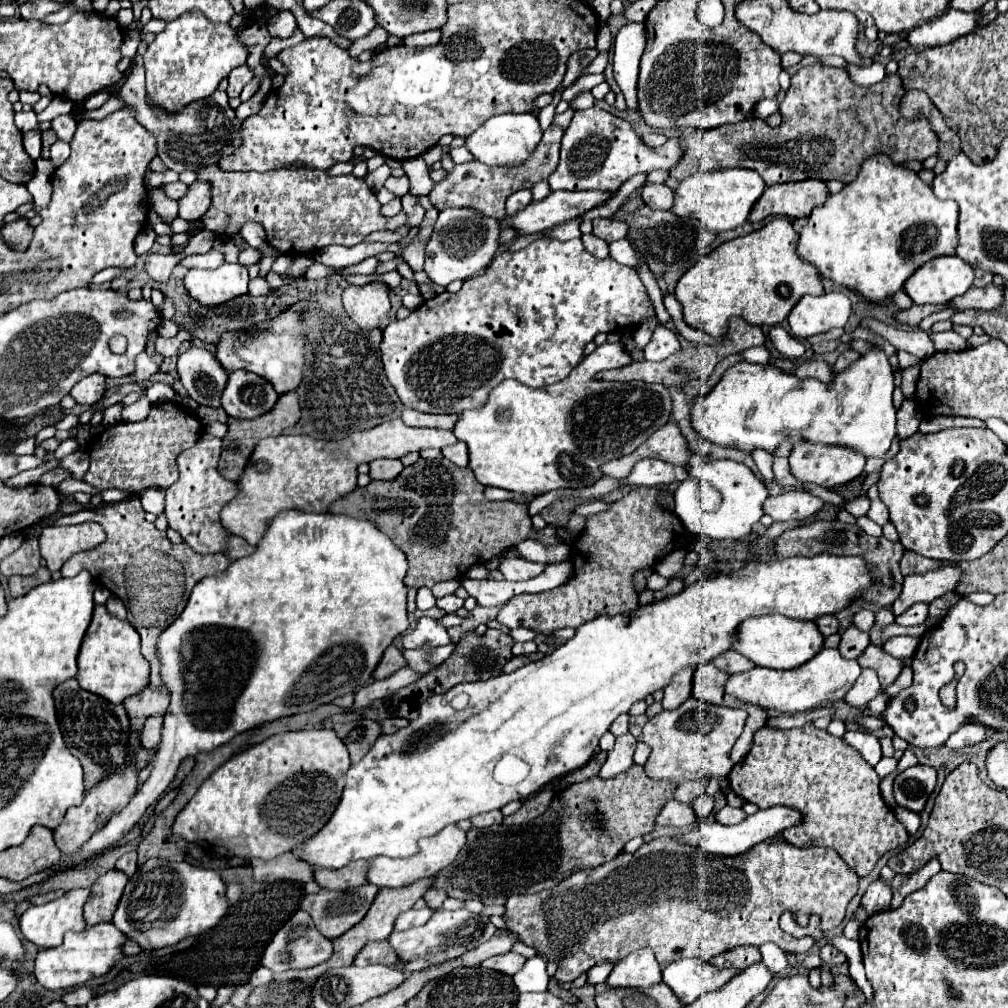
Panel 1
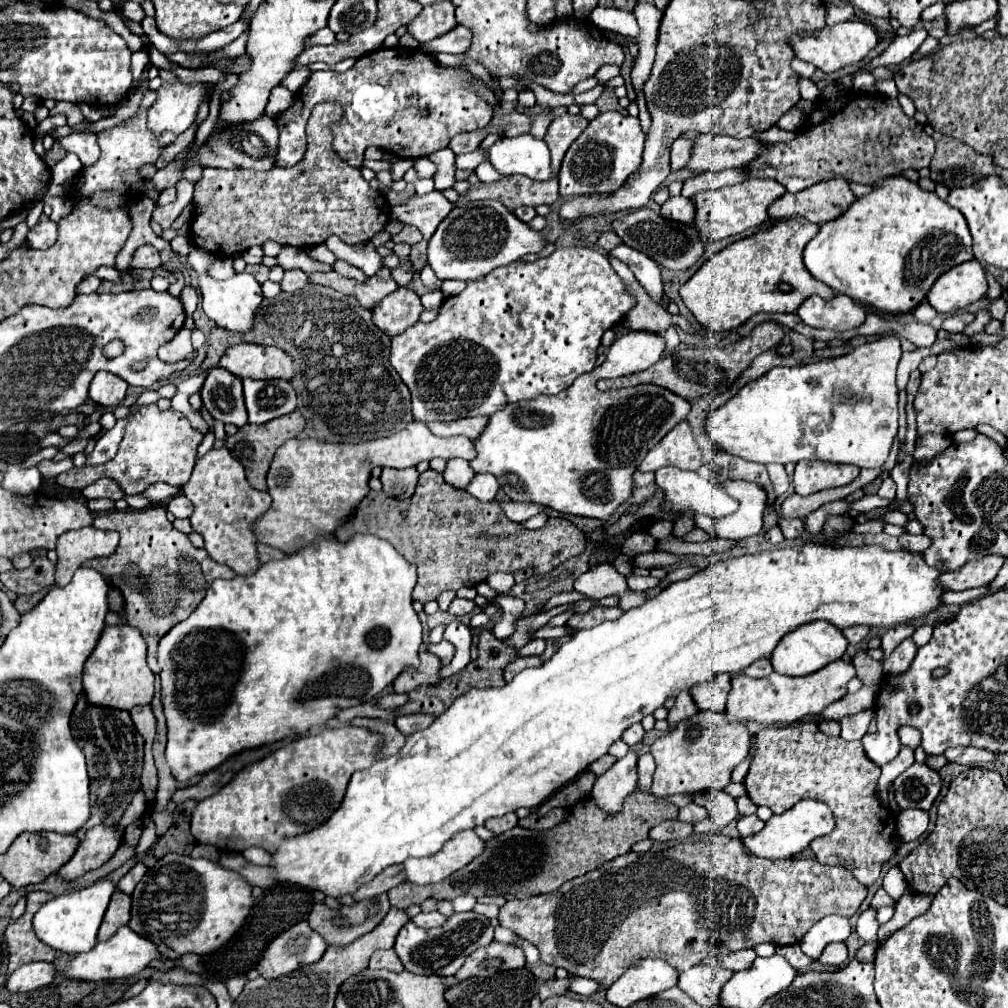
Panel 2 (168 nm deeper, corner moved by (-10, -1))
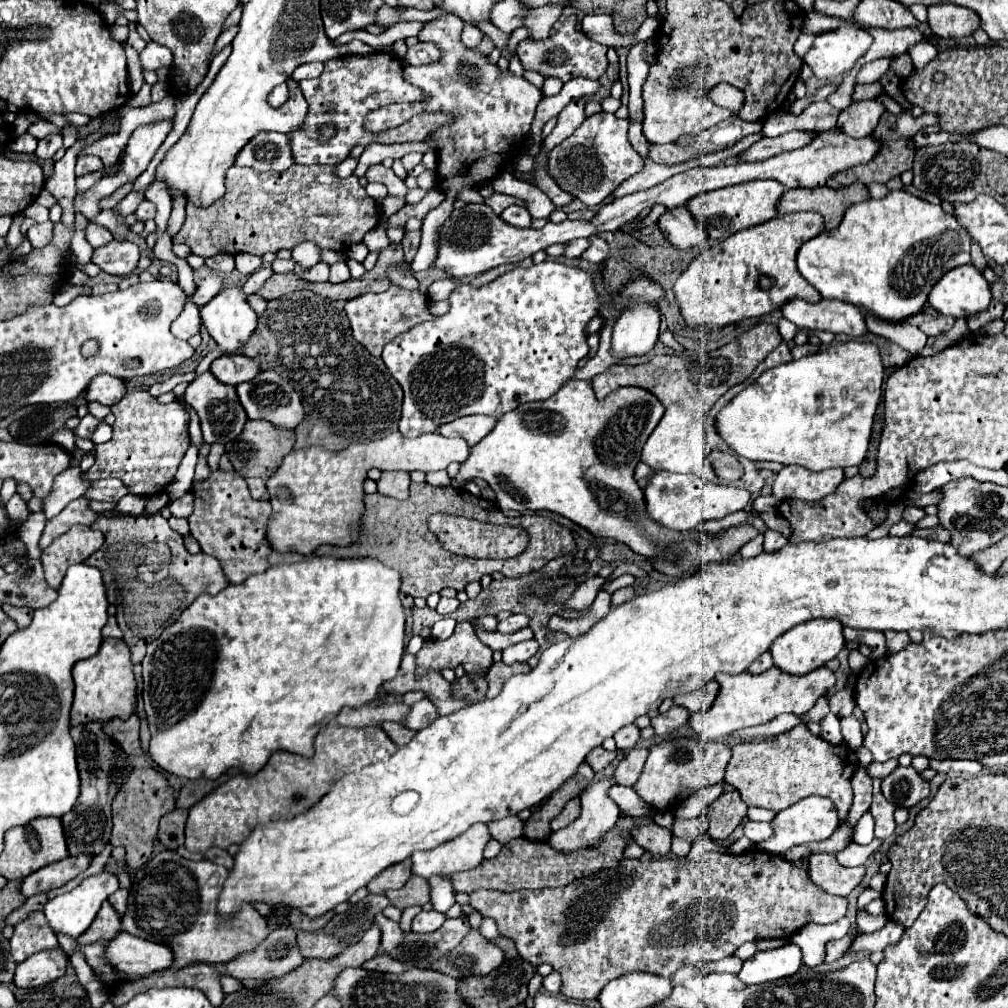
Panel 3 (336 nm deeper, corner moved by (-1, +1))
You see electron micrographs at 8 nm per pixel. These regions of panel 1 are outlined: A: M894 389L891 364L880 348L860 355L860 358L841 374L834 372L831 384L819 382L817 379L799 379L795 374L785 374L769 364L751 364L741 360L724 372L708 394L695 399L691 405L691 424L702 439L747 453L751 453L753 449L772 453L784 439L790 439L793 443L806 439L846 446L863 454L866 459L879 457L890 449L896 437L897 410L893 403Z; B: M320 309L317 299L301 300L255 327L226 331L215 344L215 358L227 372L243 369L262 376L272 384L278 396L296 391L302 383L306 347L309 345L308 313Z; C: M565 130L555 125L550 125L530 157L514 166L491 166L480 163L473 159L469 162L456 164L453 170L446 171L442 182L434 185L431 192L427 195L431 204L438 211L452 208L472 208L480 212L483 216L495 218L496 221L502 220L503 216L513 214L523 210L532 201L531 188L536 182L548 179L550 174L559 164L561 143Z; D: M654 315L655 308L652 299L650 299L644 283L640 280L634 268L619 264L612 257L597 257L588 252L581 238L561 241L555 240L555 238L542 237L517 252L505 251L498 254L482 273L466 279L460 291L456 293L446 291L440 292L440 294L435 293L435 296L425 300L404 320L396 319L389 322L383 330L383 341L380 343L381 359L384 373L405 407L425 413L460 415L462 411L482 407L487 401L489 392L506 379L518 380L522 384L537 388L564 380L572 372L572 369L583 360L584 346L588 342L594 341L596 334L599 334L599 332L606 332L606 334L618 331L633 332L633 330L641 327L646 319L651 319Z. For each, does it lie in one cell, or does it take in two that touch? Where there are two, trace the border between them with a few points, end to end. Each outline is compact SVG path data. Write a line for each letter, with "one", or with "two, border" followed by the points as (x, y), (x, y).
A: one
B: one
C: two, border (529, 189), (522, 188), (515, 191), (506, 200), (504, 208), (508, 213)
D: one

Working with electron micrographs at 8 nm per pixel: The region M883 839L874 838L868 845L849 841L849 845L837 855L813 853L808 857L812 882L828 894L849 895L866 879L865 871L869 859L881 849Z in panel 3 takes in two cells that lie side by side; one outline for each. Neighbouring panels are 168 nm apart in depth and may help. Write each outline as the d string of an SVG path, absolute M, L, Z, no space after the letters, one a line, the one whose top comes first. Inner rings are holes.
M874 838L868 845L860 845L849 841L849 845L837 854L840 865L844 867L866 866L876 851L881 849L883 839Z
M813 853L808 860L812 882L828 894L847 896L867 879L866 866L844 867L836 854Z

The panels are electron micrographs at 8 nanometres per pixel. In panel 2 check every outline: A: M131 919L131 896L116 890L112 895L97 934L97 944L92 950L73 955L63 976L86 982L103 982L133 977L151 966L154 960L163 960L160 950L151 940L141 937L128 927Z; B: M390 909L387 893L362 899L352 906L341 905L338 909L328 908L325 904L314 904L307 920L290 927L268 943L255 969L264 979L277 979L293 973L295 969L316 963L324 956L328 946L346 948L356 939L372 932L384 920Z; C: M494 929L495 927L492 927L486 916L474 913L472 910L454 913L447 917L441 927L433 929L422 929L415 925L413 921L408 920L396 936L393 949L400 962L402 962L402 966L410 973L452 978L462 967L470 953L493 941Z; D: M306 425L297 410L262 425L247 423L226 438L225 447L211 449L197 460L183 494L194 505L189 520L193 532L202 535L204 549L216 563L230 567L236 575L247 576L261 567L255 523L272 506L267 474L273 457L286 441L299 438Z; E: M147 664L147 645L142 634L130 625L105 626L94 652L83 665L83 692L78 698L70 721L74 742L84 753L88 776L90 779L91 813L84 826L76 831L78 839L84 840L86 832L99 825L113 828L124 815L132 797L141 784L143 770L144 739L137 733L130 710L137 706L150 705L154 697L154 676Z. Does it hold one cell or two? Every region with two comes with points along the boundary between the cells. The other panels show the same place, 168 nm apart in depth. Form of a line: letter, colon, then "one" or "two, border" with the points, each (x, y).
A: two, border (126, 926), (122, 925), (107, 939), (97, 942)
B: two, border (307, 920), (307, 924), (329, 945)
C: one
D: two, border (224, 448), (242, 465), (247, 482), (254, 488), (267, 492)
E: two, border (83, 691), (85, 698), (90, 703), (128, 712)

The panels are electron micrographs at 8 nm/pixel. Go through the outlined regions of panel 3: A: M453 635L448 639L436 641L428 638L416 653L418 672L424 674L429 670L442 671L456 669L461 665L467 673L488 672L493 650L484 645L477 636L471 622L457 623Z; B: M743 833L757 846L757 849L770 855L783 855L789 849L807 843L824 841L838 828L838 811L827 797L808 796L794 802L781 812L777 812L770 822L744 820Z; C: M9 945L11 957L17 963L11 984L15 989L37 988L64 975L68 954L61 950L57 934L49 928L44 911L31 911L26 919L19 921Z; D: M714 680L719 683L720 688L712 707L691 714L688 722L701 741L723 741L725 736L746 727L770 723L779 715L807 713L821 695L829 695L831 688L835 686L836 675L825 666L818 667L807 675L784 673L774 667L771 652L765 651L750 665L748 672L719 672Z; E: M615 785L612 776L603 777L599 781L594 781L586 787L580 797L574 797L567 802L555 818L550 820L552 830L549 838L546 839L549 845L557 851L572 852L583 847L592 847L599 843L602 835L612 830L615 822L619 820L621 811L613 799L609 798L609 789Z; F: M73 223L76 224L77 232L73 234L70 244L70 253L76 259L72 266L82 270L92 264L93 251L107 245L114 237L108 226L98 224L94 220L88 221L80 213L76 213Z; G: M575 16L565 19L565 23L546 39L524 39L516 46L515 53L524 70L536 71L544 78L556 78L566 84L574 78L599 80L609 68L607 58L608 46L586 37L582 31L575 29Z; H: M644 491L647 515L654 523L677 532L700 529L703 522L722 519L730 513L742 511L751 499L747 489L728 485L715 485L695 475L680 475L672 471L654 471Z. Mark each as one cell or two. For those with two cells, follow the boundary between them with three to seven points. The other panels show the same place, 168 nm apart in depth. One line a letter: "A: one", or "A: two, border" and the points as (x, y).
A: one
B: two, border (770, 822), (771, 836), (756, 844)
C: two, border (59, 948), (39, 950), (17, 963)
D: two, border (773, 666), (760, 673), (747, 672)
E: two, border (578, 797), (580, 805), (578, 816), (563, 828), (552, 831)
F: two, border (88, 221), (83, 228), (83, 233), (88, 243), (94, 249)
G: one
H: one

